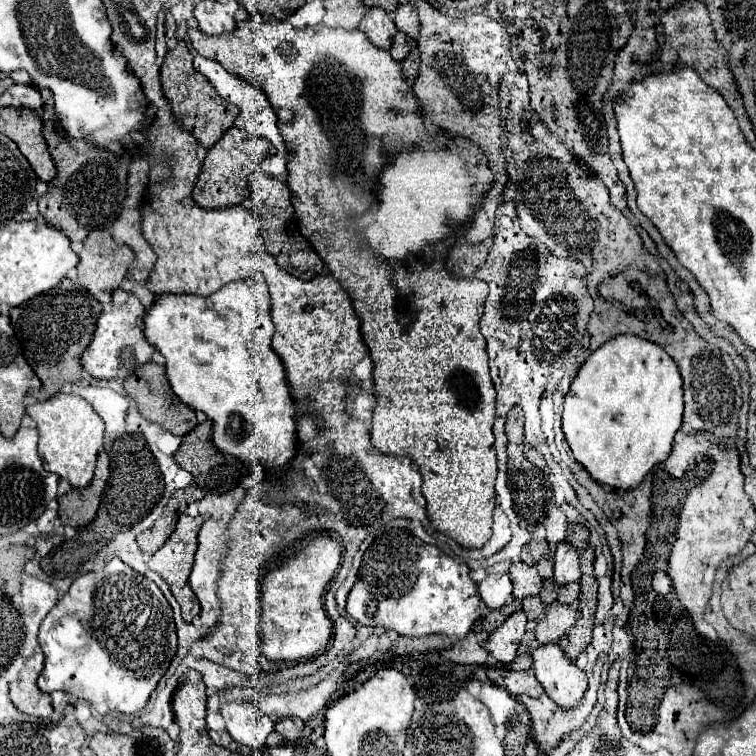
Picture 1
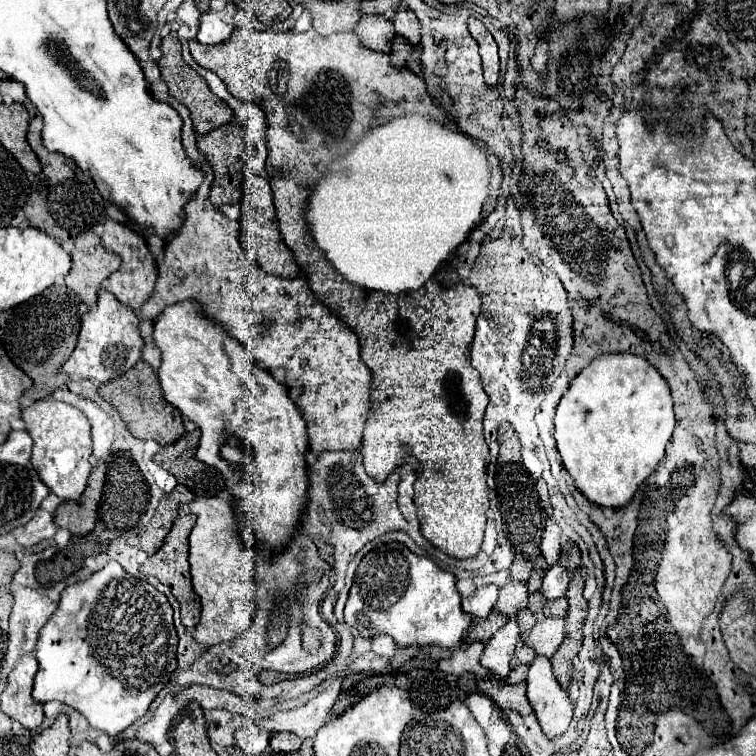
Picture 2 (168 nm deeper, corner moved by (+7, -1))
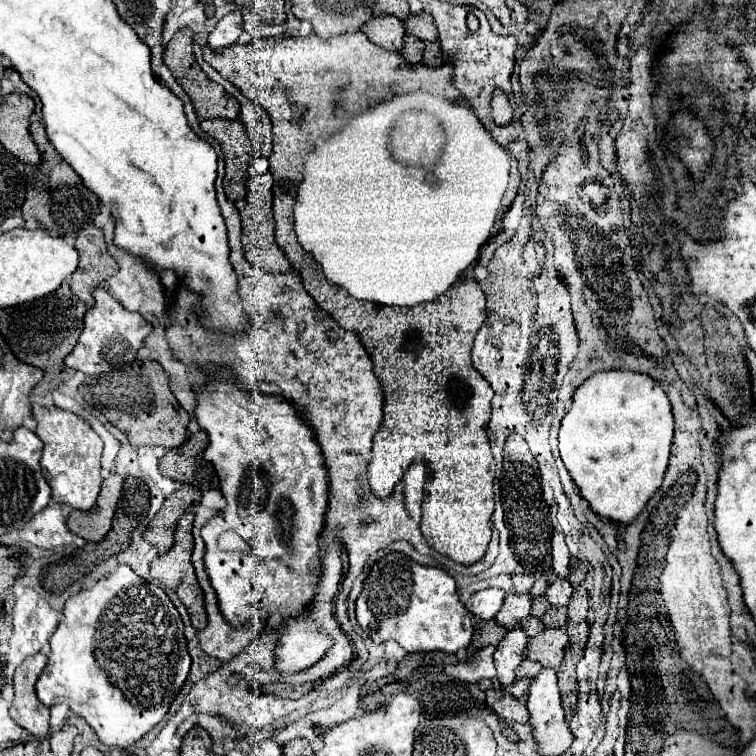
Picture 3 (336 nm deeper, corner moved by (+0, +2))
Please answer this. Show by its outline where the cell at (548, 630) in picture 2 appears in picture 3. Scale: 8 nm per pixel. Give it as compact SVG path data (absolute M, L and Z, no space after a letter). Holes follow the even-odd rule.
M549 628L539 632L535 638L529 638L525 656L529 660L541 662L541 666L557 668L563 660L563 650L567 646L567 632L563 628Z

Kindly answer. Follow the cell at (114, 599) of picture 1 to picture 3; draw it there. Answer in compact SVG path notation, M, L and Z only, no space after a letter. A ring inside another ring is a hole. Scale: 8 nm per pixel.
M119 566L93 588L71 596L65 602L63 620L49 642L49 662L35 684L37 698L49 708L67 704L87 720L105 746L129 748L153 730L169 712L169 704L179 694L191 666L179 612L161 588L139 578L129 566Z

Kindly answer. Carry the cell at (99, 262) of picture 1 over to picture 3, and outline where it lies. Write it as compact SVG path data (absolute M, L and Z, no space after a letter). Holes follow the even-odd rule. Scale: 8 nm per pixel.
M85 226L77 232L75 248L79 252L79 268L71 274L69 286L81 302L91 306L93 288L117 272L117 262L107 254L103 232L95 226Z

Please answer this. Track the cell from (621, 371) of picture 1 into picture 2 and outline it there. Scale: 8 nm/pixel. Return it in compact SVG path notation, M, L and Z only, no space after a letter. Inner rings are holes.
M606 353L592 359L570 383L566 395L556 407L554 417L558 453L576 487L600 507L624 507L634 497L640 483L664 457L666 443L670 441L676 425L672 407L670 385L644 357L634 353Z

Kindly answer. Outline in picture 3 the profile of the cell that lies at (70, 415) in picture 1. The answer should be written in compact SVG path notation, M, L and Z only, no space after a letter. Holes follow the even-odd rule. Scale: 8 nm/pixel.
M33 404L33 418L37 420L35 432L43 440L41 472L53 490L53 498L57 502L69 504L75 510L91 510L101 490L101 438L91 430L91 426L83 418L55 406L43 408L39 404Z

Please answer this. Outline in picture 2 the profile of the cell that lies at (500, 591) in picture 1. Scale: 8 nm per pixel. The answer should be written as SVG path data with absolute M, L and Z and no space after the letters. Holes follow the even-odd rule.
M484 585L478 587L472 595L462 599L462 609L476 617L488 617L494 609L494 603L498 599L498 587L496 585Z

